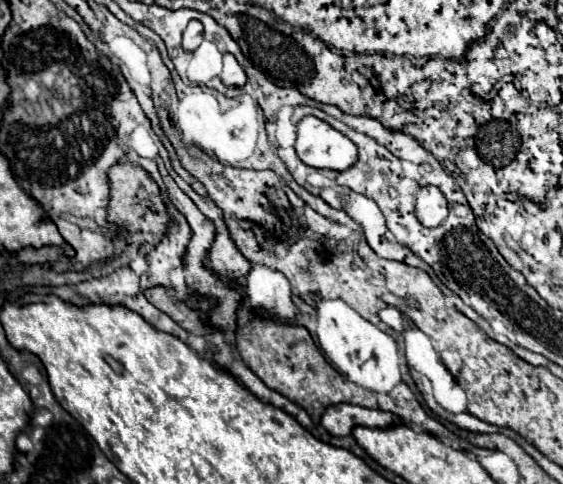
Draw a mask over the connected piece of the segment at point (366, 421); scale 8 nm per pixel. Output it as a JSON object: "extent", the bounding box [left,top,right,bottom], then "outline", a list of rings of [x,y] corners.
{"extent":[321,403,399,437],"outline":[[[339,403],[325,409],[321,417],[321,425],[335,437],[345,437],[351,433],[355,425],[365,427],[387,427],[391,423],[399,423],[399,417],[393,413],[385,413],[379,409],[367,409],[359,405]]]}

